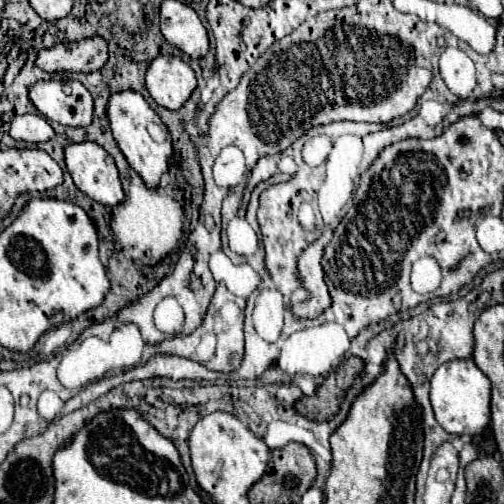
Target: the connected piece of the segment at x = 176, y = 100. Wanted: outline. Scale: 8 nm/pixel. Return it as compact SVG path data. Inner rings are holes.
M160 55L150 63L146 75L150 97L166 109L180 109L196 89L194 71L178 57Z

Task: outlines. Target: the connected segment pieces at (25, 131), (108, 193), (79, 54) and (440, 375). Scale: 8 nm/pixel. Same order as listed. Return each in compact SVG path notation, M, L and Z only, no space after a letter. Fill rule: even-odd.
M20 115L14 117L10 123L10 137L16 141L30 141L30 143L46 143L54 139L54 129L50 127L46 117L40 115Z
M74 143L66 147L66 167L76 187L104 207L114 207L126 199L116 163L98 143Z
M102 37L82 39L78 43L54 45L38 53L36 65L46 73L92 73L108 61L108 45Z
M454 359L436 369L430 379L430 403L436 421L452 435L478 435L490 423L490 383L472 359Z

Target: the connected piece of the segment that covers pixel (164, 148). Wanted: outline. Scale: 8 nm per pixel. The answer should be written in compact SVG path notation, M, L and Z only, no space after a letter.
M122 91L112 95L108 103L108 119L114 139L130 167L142 177L148 189L156 189L160 185L160 177L168 171L172 157L172 139L166 125L152 111L148 101L136 91Z

